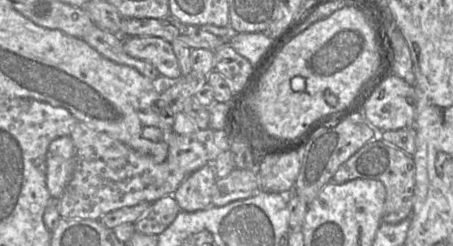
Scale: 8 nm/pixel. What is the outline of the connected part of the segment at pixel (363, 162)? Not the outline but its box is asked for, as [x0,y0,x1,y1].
[331,137,415,224]

